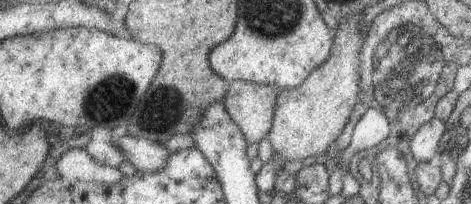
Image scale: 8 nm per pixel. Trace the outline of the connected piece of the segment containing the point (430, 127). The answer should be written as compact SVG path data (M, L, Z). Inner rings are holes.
M434 115L430 120L427 120L423 125L420 125L415 132L415 135L408 143L412 156L418 162L428 162L439 145L439 139L443 135L444 121L436 118Z

